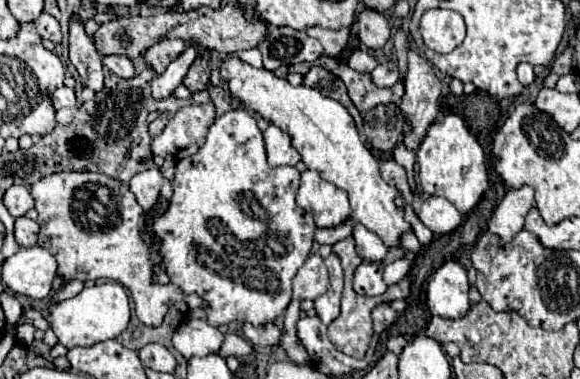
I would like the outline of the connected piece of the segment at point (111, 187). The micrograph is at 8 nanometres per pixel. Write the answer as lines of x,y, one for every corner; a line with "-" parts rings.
57,172
57,174
43,176
39,182
35,182
35,184
31,186
31,196
35,198
35,210
39,212
39,218
37,218
37,222
39,222
39,226
41,226
41,232
39,232
39,246
47,248
47,250
49,250
49,252
57,258
57,262
59,262
57,272
65,278
65,282
71,282
71,280
87,282
87,280
109,278
109,280
115,280
115,282
123,284
123,286
131,292
131,298
135,300
135,314
137,314
137,318
139,318
143,324
147,324
147,326
161,326
163,316
167,314
169,304
175,304
175,302
187,302
187,306
189,306
191,310
193,310
193,308
199,308
199,306
201,306
201,308
205,308
205,302
203,302
199,296
195,296
195,294
187,296
187,294
183,294
183,290
179,290
179,288
172,283
164,285
153,284
153,272
151,272
151,260
149,260
149,246
147,246
147,244
145,244
145,240
143,240
145,212
143,212
143,208
137,204
137,200
135,200
135,196
131,194
129,186
121,188
121,182
119,182
119,180
109,178
109,176
105,176
105,174
93,174
93,172

